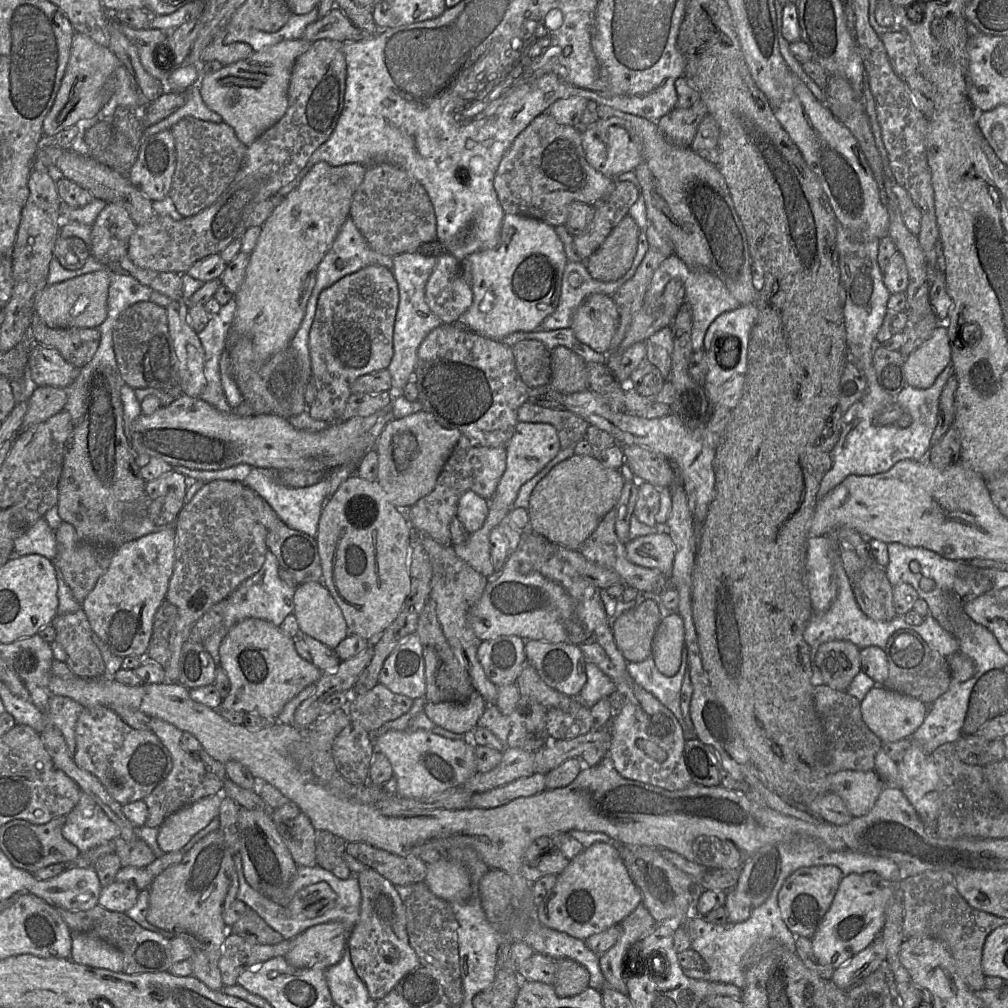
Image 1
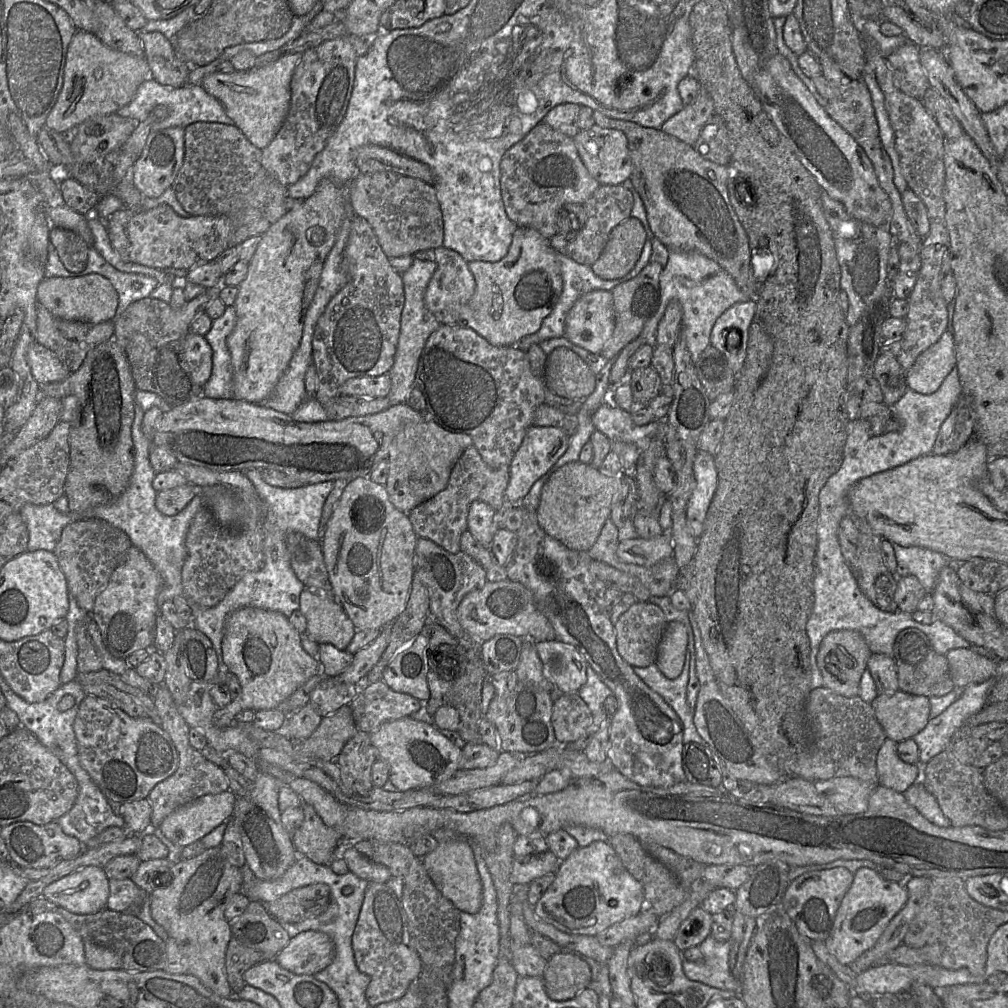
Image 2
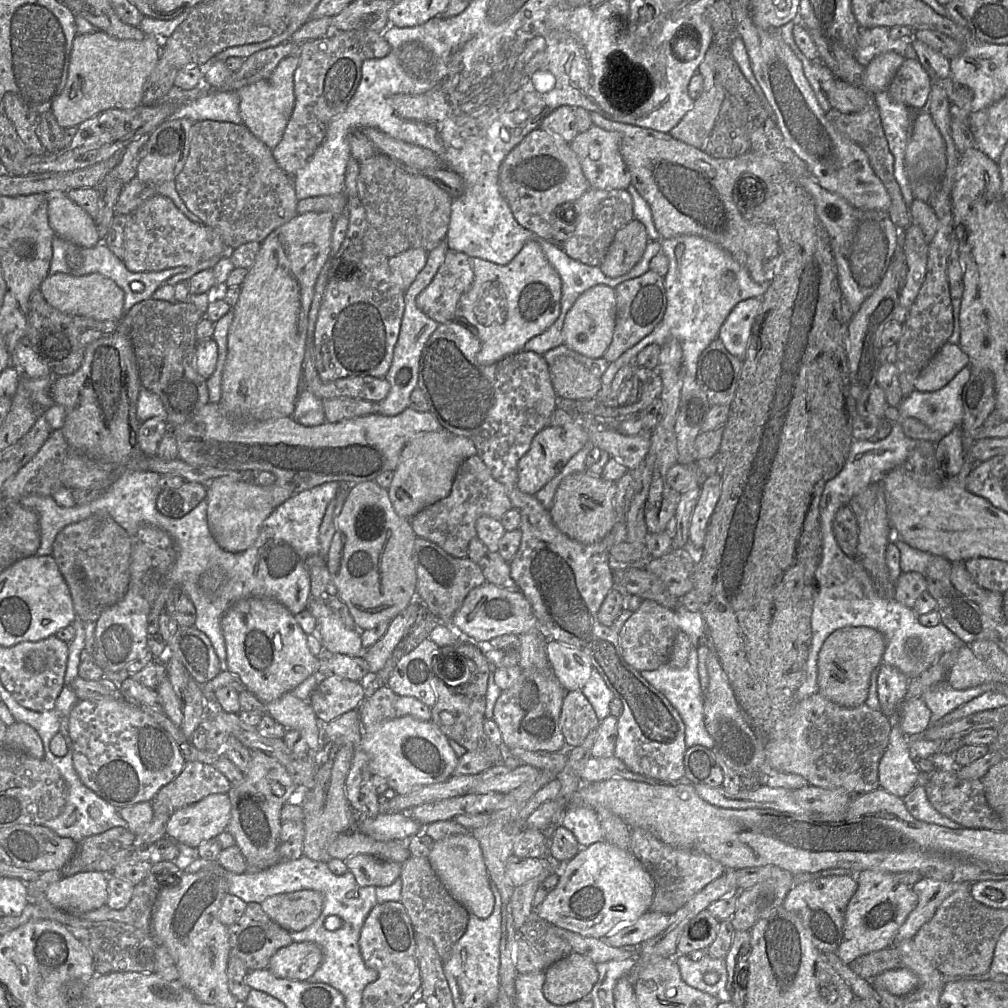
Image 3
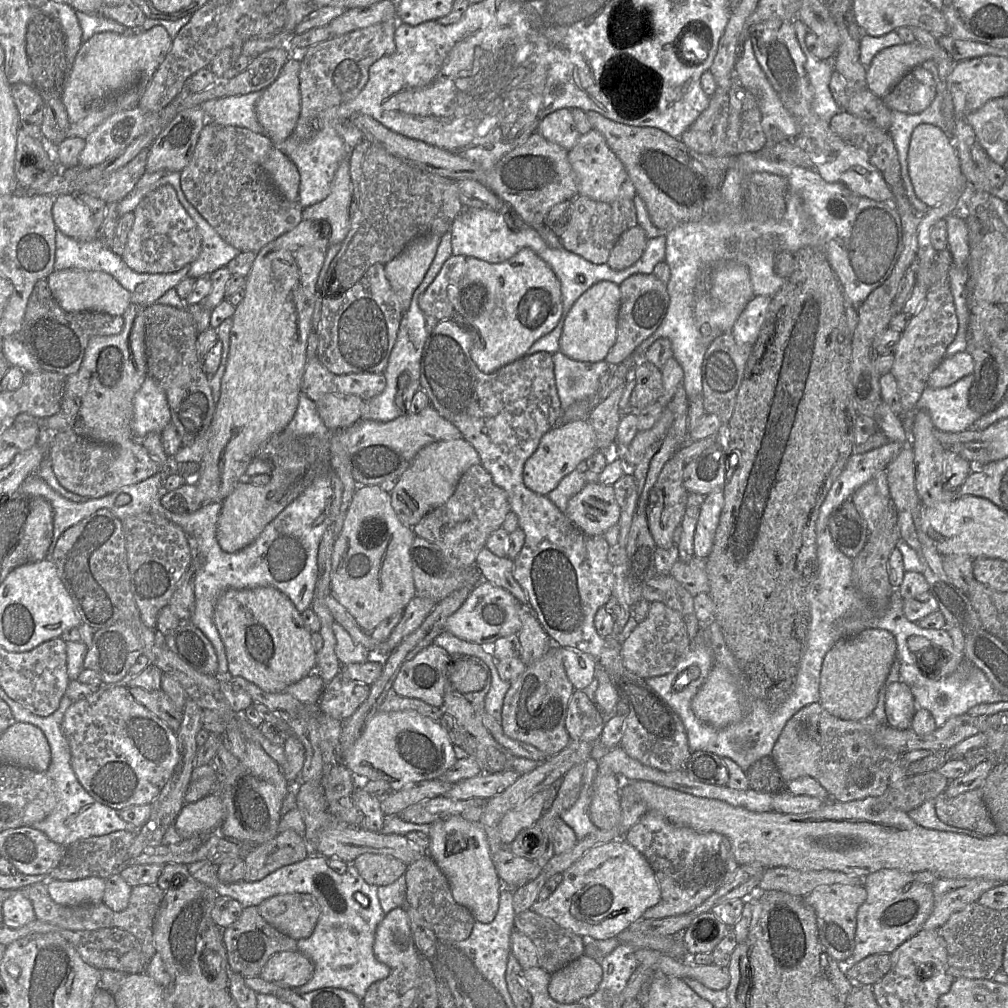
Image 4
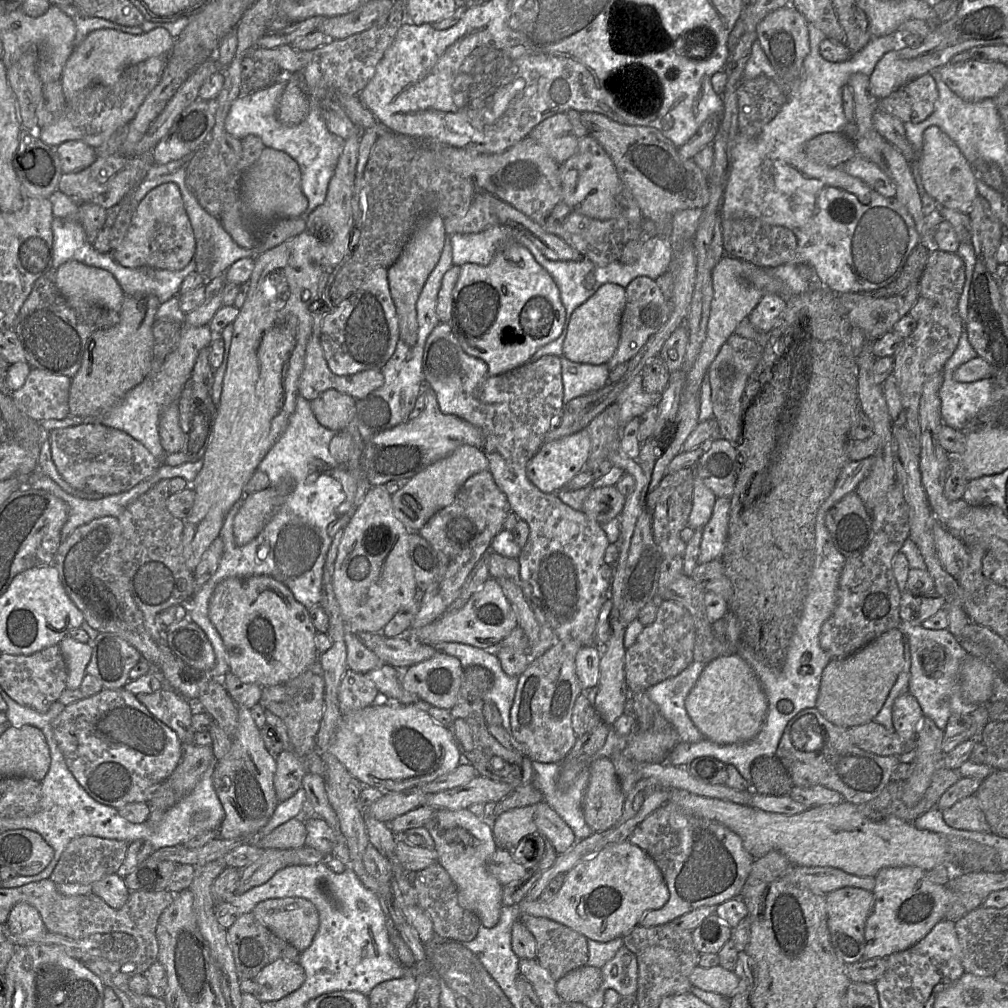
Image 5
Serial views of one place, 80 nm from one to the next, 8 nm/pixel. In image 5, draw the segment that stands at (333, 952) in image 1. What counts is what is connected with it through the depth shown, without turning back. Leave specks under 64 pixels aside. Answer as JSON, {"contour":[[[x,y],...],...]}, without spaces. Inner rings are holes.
{"contour":[[[277,959],[253,979],[257,990],[253,993],[260,1002],[277,1001],[297,990],[305,981],[305,972],[299,963]]]}

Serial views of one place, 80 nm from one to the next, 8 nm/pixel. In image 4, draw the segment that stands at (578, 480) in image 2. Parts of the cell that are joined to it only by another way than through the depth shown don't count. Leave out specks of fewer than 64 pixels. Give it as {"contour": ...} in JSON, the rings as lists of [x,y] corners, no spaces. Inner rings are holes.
{"contour":[[[594,482],[585,483],[581,491],[570,498],[564,513],[583,533],[589,536],[602,536],[610,527],[618,524],[621,510],[615,498],[613,485]]]}

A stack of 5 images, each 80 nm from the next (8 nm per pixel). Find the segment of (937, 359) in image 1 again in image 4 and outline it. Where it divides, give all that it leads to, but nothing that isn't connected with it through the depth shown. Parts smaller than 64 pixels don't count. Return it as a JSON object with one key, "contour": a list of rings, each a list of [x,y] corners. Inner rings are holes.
{"contour":[[[966,351],[946,356],[929,375],[927,387],[939,389],[951,386],[964,376],[973,374],[973,371],[973,358]]]}

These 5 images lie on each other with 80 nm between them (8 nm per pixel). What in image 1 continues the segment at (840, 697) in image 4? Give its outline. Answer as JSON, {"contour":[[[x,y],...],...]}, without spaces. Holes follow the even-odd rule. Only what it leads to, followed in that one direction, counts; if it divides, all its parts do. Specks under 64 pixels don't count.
{"contour":[[[845,640],[821,644],[815,661],[824,684],[841,692],[846,692],[854,677],[861,671],[860,648]]]}

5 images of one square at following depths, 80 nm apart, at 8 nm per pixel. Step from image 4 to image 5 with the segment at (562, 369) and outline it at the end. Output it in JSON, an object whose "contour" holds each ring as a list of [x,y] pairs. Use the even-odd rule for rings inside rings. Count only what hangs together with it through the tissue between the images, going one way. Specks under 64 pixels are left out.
{"contour":[[[560,356],[563,383],[563,403],[597,391],[608,383],[607,364],[592,365],[572,362]]]}

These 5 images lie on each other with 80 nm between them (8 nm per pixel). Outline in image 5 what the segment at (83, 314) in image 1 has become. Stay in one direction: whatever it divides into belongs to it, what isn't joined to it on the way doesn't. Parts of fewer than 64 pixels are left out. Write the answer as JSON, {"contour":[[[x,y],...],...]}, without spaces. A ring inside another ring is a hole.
{"contour":[[[76,260],[58,267],[55,284],[73,308],[98,305],[119,312],[125,297],[118,281],[109,271]]]}

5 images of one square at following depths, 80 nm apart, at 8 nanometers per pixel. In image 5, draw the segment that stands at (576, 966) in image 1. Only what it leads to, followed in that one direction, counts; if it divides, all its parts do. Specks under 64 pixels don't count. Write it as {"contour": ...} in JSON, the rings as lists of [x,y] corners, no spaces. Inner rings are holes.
{"contour":[[[584,965],[570,971],[556,981],[556,991],[567,1003],[582,1003],[597,990],[601,981],[602,972],[600,968]]]}

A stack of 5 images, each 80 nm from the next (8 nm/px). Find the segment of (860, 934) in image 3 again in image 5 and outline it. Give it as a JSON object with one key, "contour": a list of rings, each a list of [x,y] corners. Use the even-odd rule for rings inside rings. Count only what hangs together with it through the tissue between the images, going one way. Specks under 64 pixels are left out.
{"contour":[[[914,866],[882,868],[875,875],[874,904],[865,925],[863,959],[887,958],[906,950],[923,939],[944,919],[950,902],[946,885],[929,880],[927,871]]]}

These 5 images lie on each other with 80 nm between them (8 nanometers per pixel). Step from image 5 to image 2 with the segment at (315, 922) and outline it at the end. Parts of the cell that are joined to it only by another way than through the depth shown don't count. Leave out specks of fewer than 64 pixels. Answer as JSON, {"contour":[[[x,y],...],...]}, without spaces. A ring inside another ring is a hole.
{"contour":[[[310,884],[262,904],[279,923],[298,923],[326,911],[330,904],[330,889],[326,884]]]}

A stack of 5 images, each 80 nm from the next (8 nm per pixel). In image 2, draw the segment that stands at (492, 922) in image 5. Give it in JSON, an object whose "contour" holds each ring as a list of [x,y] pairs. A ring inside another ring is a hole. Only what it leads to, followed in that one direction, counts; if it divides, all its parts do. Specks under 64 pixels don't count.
{"contour":[[[450,840],[422,858],[424,868],[441,894],[460,911],[476,914],[483,903],[481,879],[470,840]]]}

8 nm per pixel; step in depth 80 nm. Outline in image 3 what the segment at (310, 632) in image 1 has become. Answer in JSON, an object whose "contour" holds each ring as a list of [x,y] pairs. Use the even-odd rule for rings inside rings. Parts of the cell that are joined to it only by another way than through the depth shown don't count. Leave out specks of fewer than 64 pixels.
{"contour":[[[312,597],[307,609],[317,621],[316,633],[324,651],[354,657],[363,655],[361,631],[348,628],[338,614],[318,599]]]}

